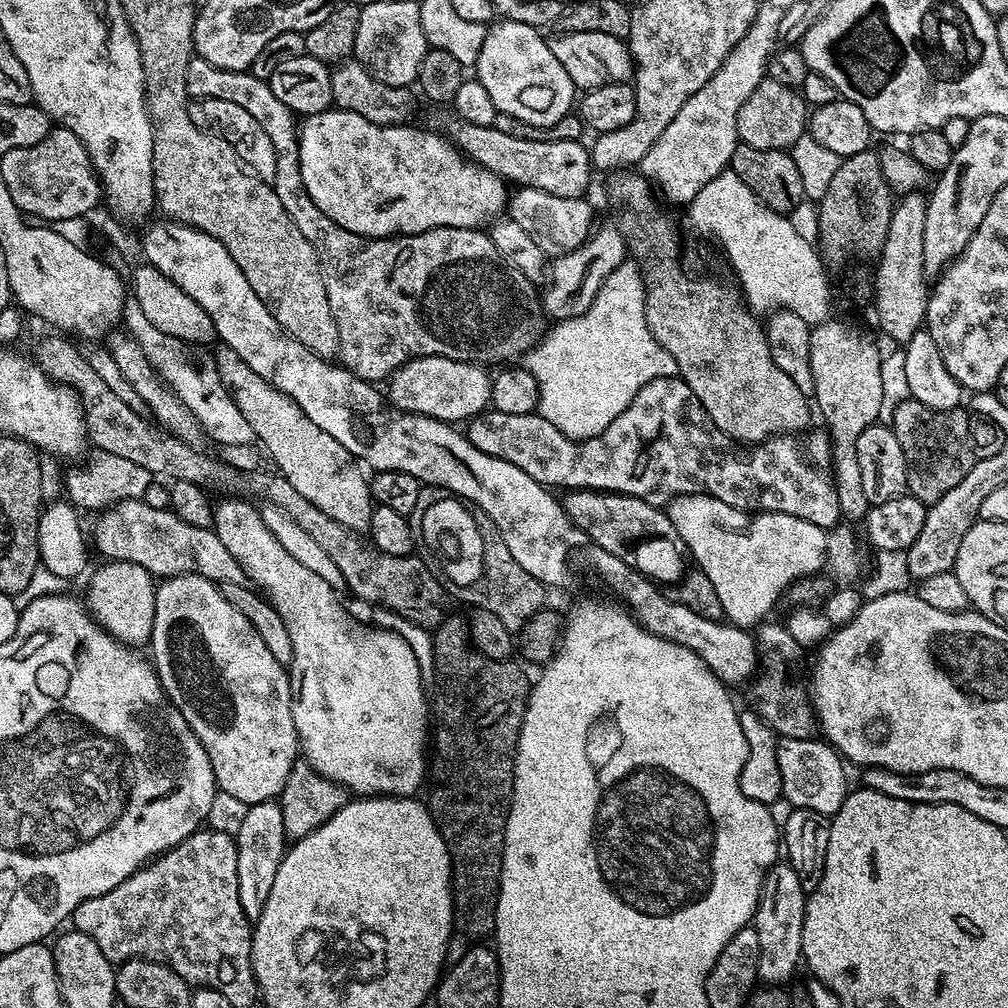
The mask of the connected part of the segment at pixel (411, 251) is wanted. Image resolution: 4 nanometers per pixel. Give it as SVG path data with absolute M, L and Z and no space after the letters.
M193 58L190 62L188 79L193 97L229 99L244 106L258 118L273 139L274 150L277 151L274 187L294 226L302 230L304 237L316 247L316 253L320 256L330 310L338 326L338 358L343 367L364 380L384 382L407 360L416 356L441 356L473 362L512 362L515 356L516 359L523 357L525 352L544 339L546 313L537 285L501 261L498 246L494 246L487 231L480 228L435 228L413 236L373 238L359 236L338 226L338 222L314 206L302 182L297 117L285 104L278 102L278 98L274 98L274 90L270 90L267 80L259 80L251 71L222 70L199 58Z

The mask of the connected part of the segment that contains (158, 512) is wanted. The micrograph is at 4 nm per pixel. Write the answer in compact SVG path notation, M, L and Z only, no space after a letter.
M147 499L123 500L118 506L107 509L96 524L96 544L109 561L121 560L142 566L156 578L182 576L192 572L213 582L248 584L247 576L212 528L192 526L167 507L155 508Z

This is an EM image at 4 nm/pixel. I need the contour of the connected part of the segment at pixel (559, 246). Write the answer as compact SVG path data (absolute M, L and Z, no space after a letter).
M523 186L517 187L515 191L508 197L507 215L518 222L518 226L522 226L522 230L526 230L526 234L530 234L530 238L534 238L534 242L538 242L540 249L549 257L573 252L588 241L594 223L592 224L592 208L587 204L587 199L558 198L558 194Z

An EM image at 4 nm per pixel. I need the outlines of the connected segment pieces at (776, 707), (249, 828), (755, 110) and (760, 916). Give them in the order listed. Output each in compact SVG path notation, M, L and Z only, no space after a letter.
M764 622L755 629L754 639L758 653L758 671L755 673L752 684L751 711L759 714L774 732L782 738L813 739L818 732L818 725L809 689L792 673L802 652L802 645L793 638L783 623L768 624Z
M267 800L247 805L244 817L240 820L240 829L235 829L234 839L238 850L238 888L244 913L249 921L260 919L270 890L274 887L274 878L278 875L278 866L286 851L286 833L282 810L276 800Z
M771 78L764 79L742 102L742 110L738 110L737 141L746 146L754 146L754 150L788 150L806 136L810 124L810 105L804 101L803 95L797 89L784 86L782 82Z
M777 862L764 874L764 887L756 903L754 927L758 934L760 961L758 977L765 985L784 986L802 964L802 930L806 893L798 882L798 874L787 862Z

